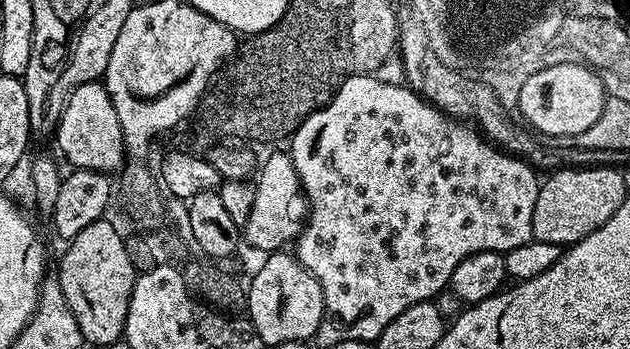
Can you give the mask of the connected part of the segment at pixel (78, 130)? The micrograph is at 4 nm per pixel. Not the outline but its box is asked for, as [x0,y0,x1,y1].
[54,81,126,175]

